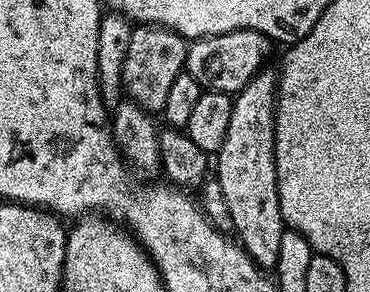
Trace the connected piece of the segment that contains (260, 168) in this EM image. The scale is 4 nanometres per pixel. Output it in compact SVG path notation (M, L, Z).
M260 69L251 83L233 97L231 124L215 159L215 178L221 183L227 200L236 240L264 269L275 265L281 238L287 228L278 199L278 173L274 159L277 73L271 69Z

